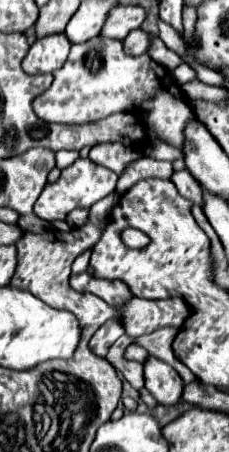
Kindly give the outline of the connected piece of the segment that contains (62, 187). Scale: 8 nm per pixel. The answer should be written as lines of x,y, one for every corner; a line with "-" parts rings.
78,158
68,168
62,170
62,174
56,182
46,184
46,188
42,190
40,198
34,204
34,214
40,216
42,220
48,220
48,222
50,220
64,220
68,212
72,212
76,208
92,206
94,202
112,194
116,190
116,180
118,180
118,176
112,170
106,170
104,166
90,162
90,158

